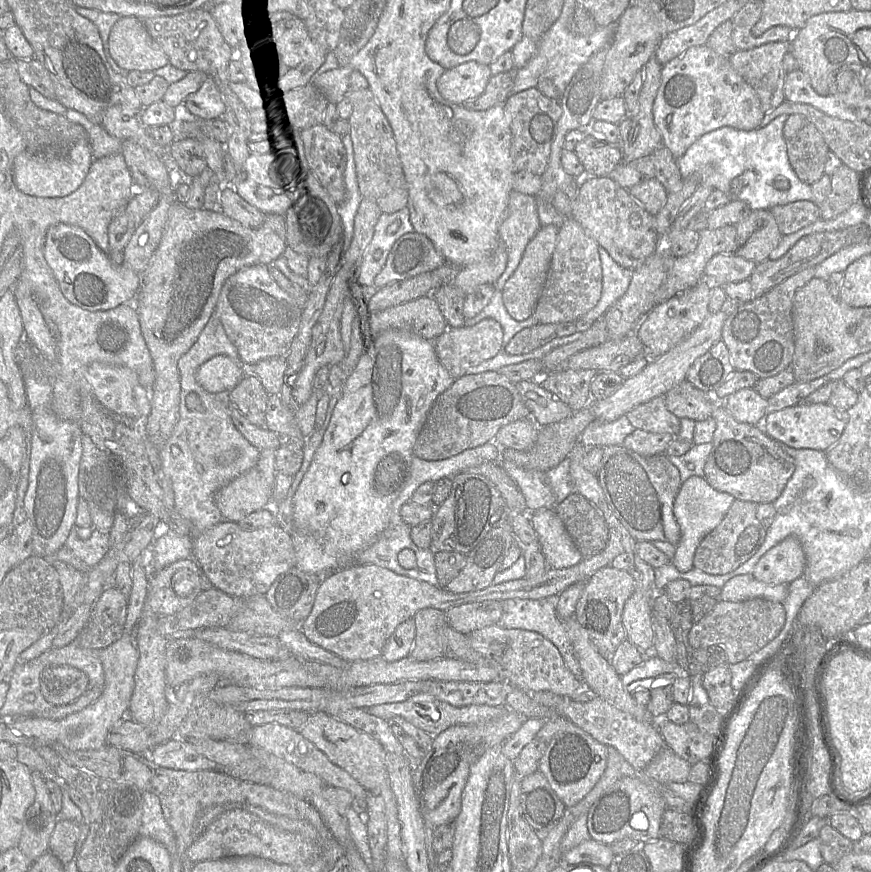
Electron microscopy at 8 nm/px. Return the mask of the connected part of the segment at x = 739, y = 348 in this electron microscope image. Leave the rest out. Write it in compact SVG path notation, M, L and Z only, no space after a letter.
M815 267L802 270L768 292L741 305L728 303L728 317L721 340L727 346L735 370L750 371L759 379L775 376L791 366L794 354L792 306L795 292L814 276Z

